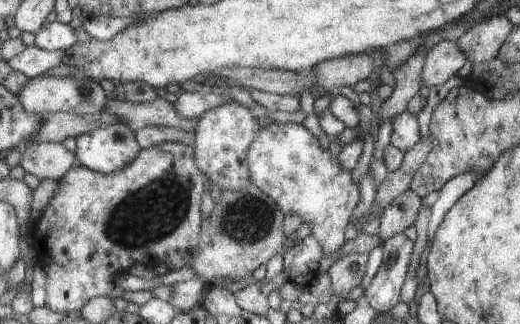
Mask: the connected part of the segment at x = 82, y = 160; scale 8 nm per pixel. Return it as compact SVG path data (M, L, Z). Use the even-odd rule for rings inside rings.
M116 121L76 136L75 165L103 174L124 169L142 151L135 132L127 124Z

